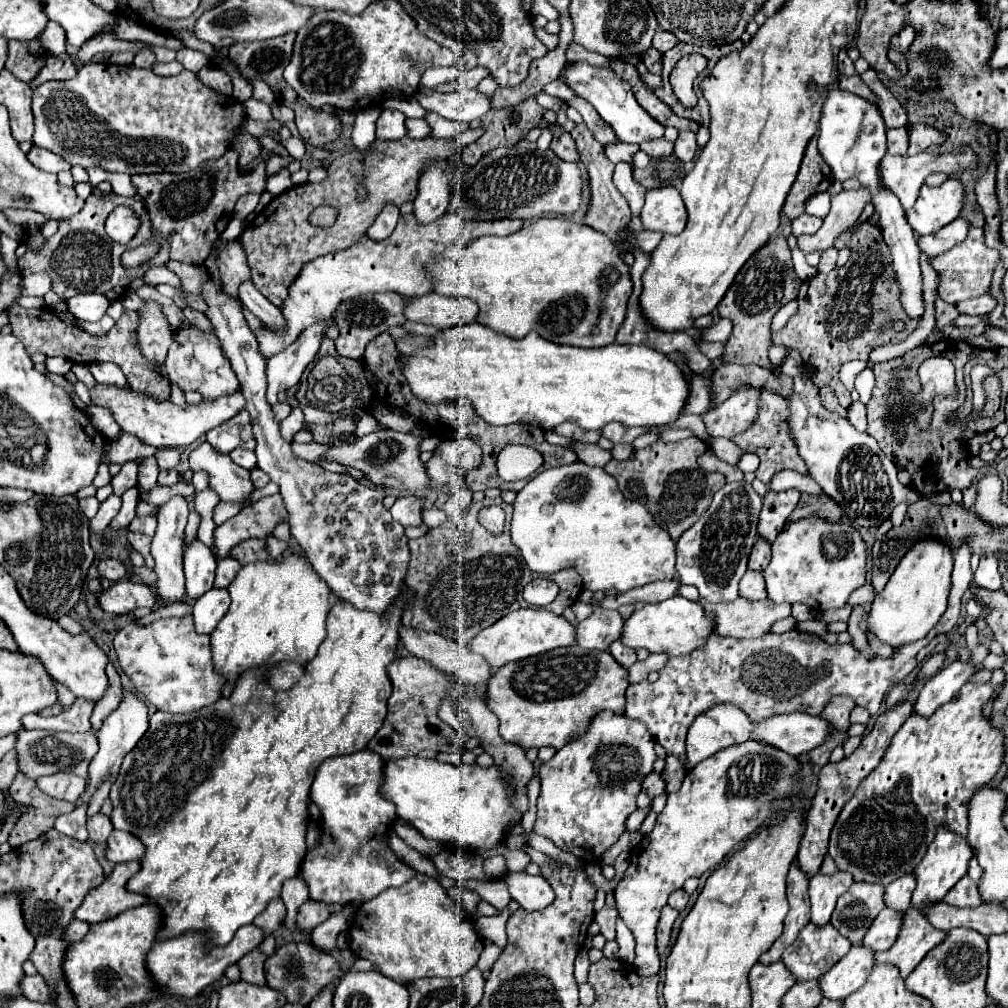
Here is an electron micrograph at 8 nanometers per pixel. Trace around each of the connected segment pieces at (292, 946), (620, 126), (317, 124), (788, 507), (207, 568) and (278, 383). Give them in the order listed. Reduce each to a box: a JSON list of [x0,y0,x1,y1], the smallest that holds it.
[[267,943,345,1007],[559,61,663,143],[289,101,341,147],[759,489,799,543],[183,539,217,599],[267,317,335,405]]

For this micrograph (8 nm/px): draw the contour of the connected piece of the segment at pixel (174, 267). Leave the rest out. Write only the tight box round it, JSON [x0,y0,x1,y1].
[167,261,209,295]

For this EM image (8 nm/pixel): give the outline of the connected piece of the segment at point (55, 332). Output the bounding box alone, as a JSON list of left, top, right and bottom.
[9,309,171,401]

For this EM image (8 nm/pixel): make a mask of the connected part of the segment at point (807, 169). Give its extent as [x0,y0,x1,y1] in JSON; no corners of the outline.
[783,135,833,221]

